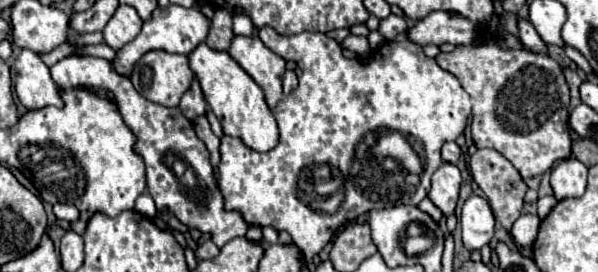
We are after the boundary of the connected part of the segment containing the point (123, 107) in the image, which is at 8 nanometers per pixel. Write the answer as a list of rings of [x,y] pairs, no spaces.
[[[68,56],[54,64],[50,72],[54,82],[62,88],[76,88],[80,84],[86,84],[114,92],[122,120],[136,136],[134,152],[140,154],[146,164],[148,192],[158,208],[170,208],[170,212],[176,214],[176,218],[184,222],[188,228],[210,232],[212,242],[218,248],[222,248],[236,236],[244,236],[248,224],[242,220],[238,212],[224,210],[224,200],[214,182],[214,168],[210,164],[206,144],[196,136],[192,122],[180,112],[180,108],[166,108],[162,104],[146,100],[134,90],[128,78],[116,74],[110,62],[102,58]]]

